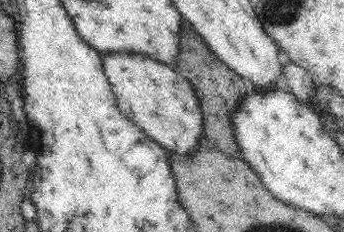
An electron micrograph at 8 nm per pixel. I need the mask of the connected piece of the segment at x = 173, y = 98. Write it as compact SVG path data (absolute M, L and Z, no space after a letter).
M107 53L102 55L101 58L104 73L112 84L113 94L122 114L169 153L191 154L198 145L197 141L204 138L204 114L200 110L200 102L192 84L170 65L163 64L140 53L135 55L130 53Z

